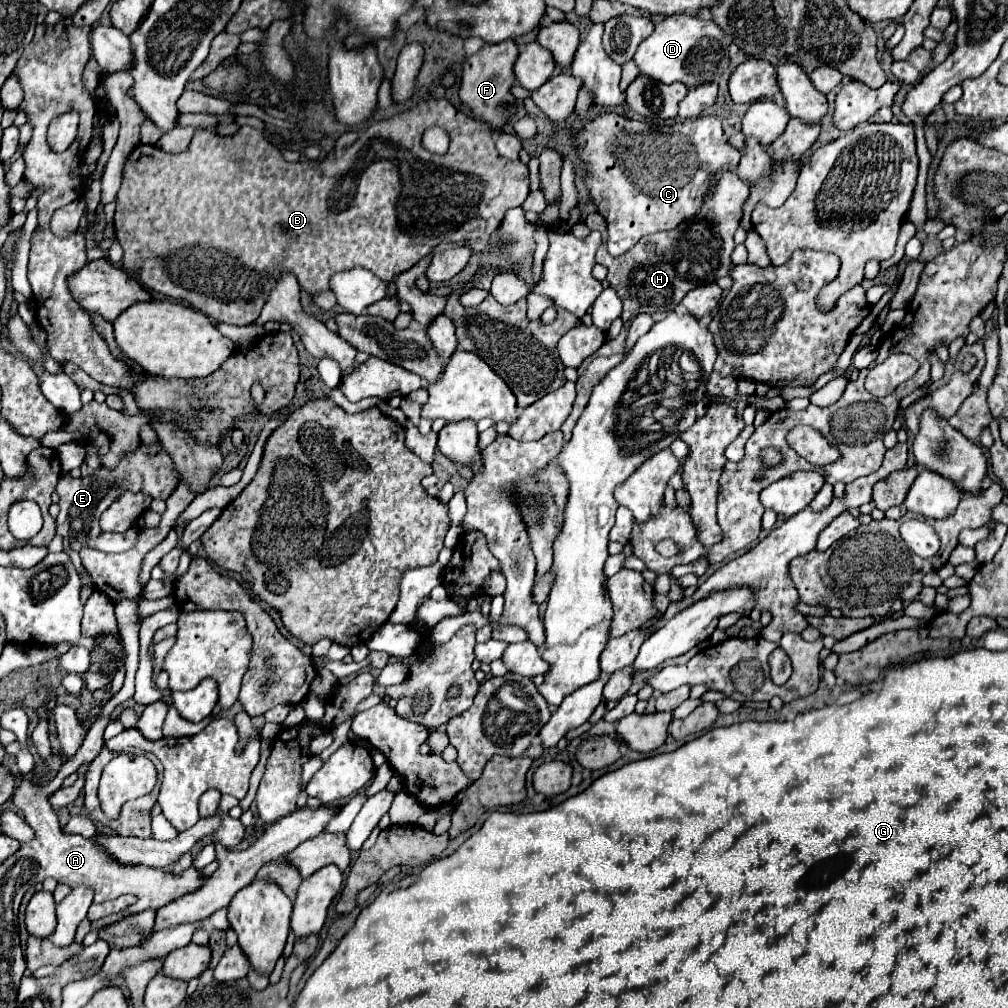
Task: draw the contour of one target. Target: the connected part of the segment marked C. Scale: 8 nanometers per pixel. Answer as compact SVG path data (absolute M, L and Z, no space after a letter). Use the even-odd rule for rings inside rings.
M602 114L594 122L584 124L574 144L582 148L582 160L588 164L586 184L598 204L598 212L608 222L608 252L612 256L626 254L646 234L672 230L680 222L696 216L714 186L712 178L718 172L736 170L742 152L728 144L722 128L714 126L714 120L718 118L702 116L688 122L676 122L672 126L652 126L618 114Z

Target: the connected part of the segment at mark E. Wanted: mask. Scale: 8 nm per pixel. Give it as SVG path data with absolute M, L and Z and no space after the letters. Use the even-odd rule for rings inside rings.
M140 446L134 454L126 456L114 470L98 468L94 478L72 478L70 474L62 474L60 482L56 486L56 492L60 494L60 514L56 516L56 534L70 542L86 544L88 540L96 538L100 534L98 518L100 514L114 502L122 490L134 490L134 492L148 492L154 498L166 498L174 492L178 484L178 472L174 470L172 460L168 460L168 454L162 446Z

